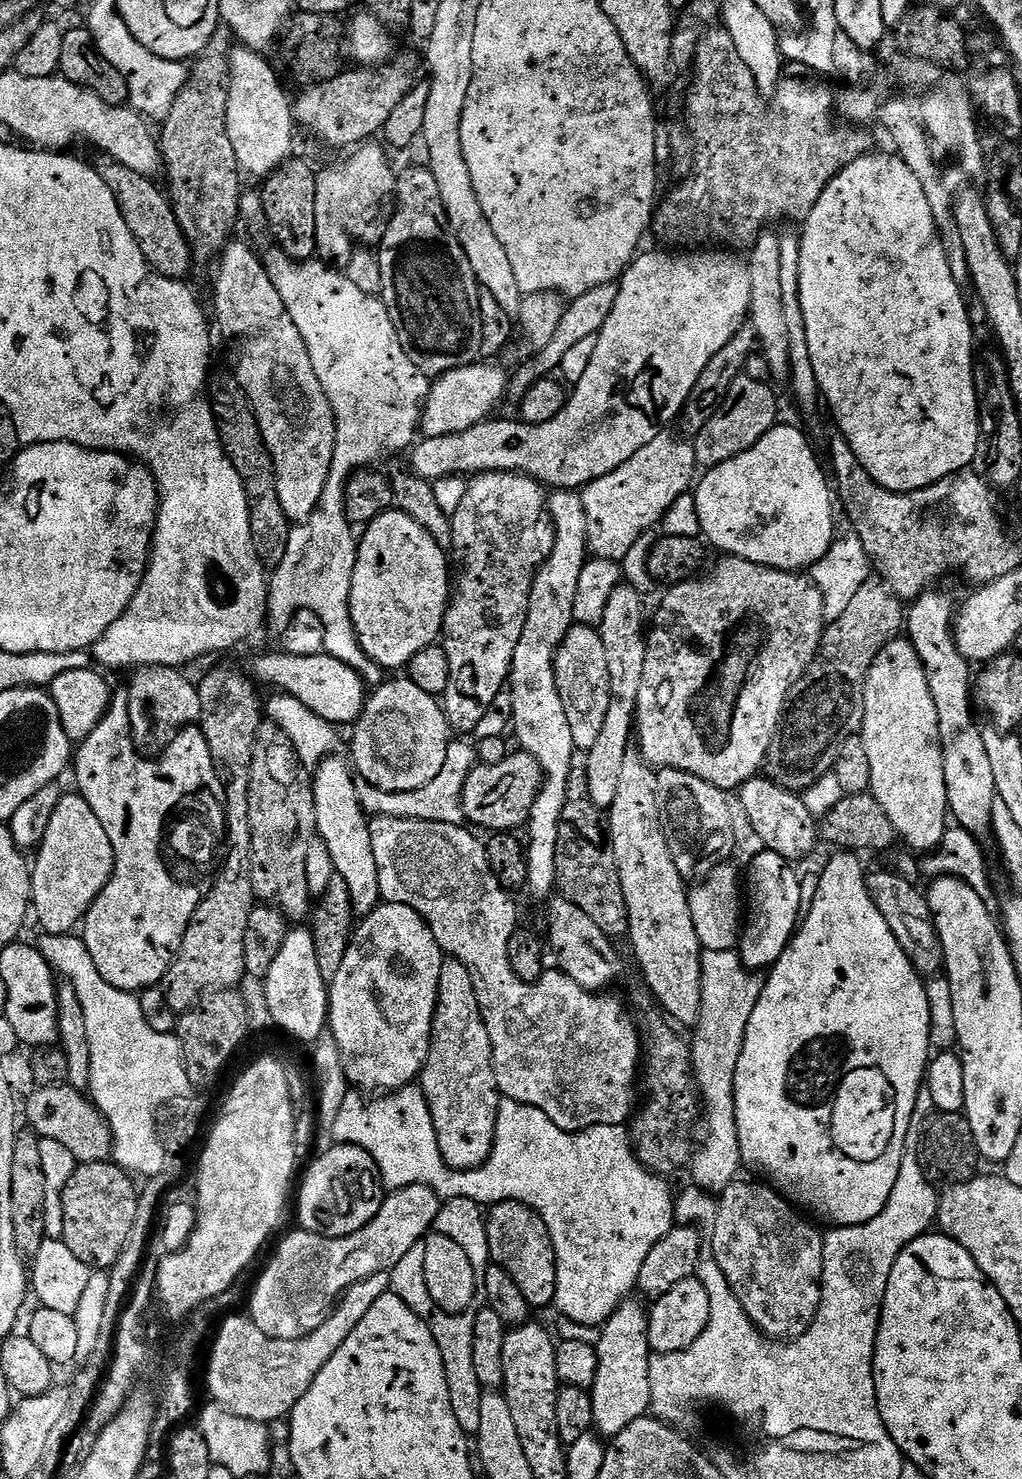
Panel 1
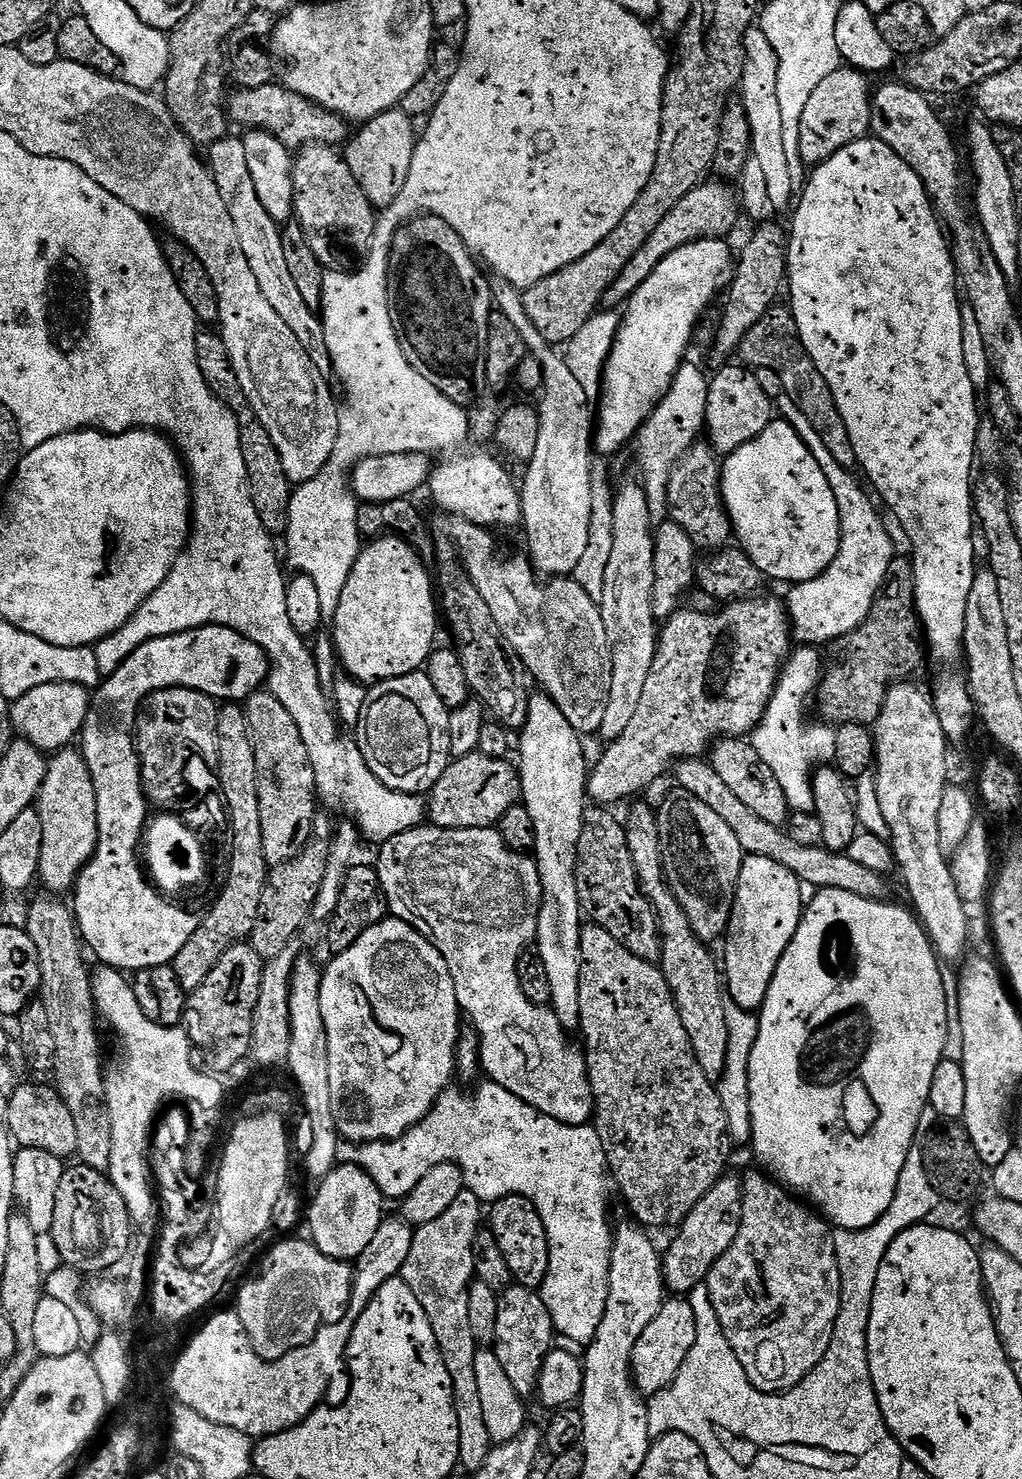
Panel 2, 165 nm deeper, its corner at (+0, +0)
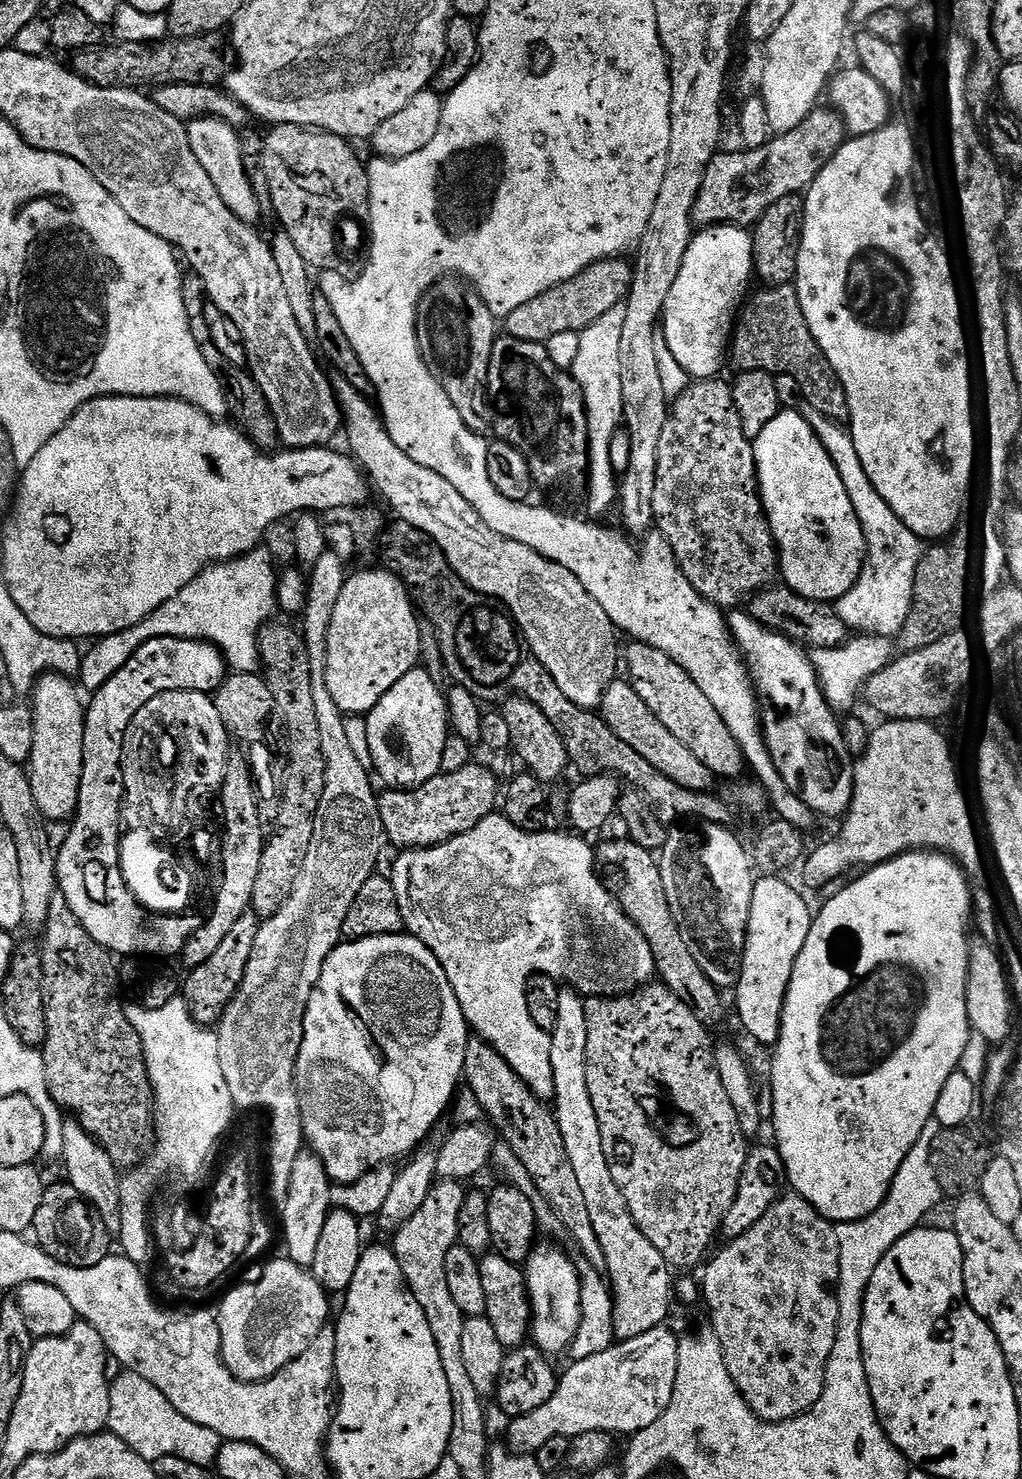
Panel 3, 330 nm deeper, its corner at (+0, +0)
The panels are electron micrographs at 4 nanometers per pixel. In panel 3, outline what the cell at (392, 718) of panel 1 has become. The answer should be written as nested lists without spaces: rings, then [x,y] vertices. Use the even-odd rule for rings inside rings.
[[[423,666],[412,668],[410,674],[398,678],[398,682],[394,682],[394,686],[390,686],[390,690],[386,690],[386,694],[382,694],[378,706],[374,706],[372,711],[367,713],[366,719],[368,722],[368,741],[372,747],[370,764],[374,772],[374,767],[376,767],[377,773],[375,772],[375,775],[377,777],[380,775],[388,783],[385,785],[396,790],[418,788],[430,778],[441,775],[442,750],[450,735],[448,706],[442,688],[440,692],[435,678]]]

